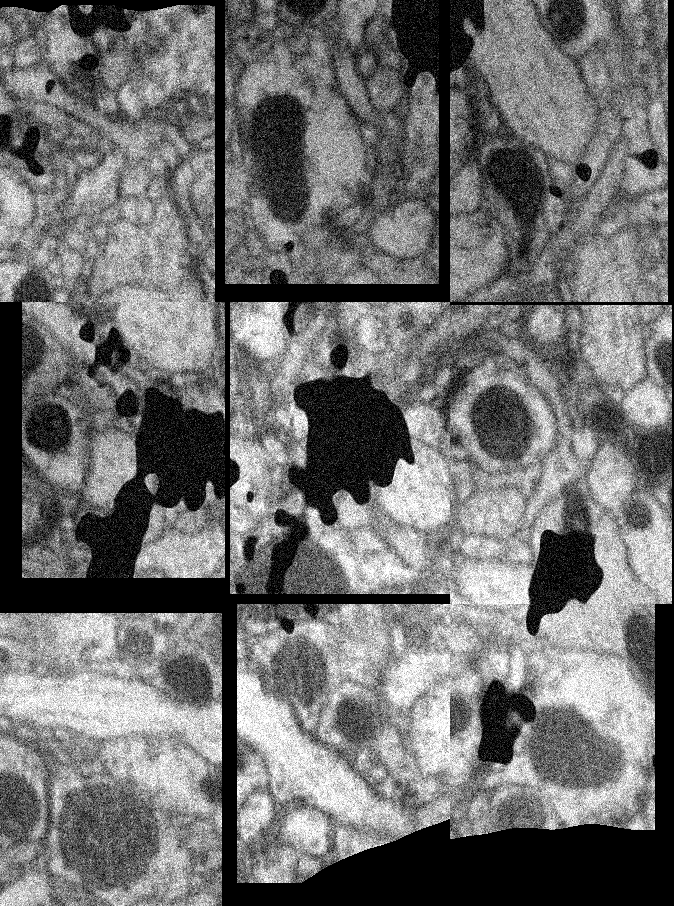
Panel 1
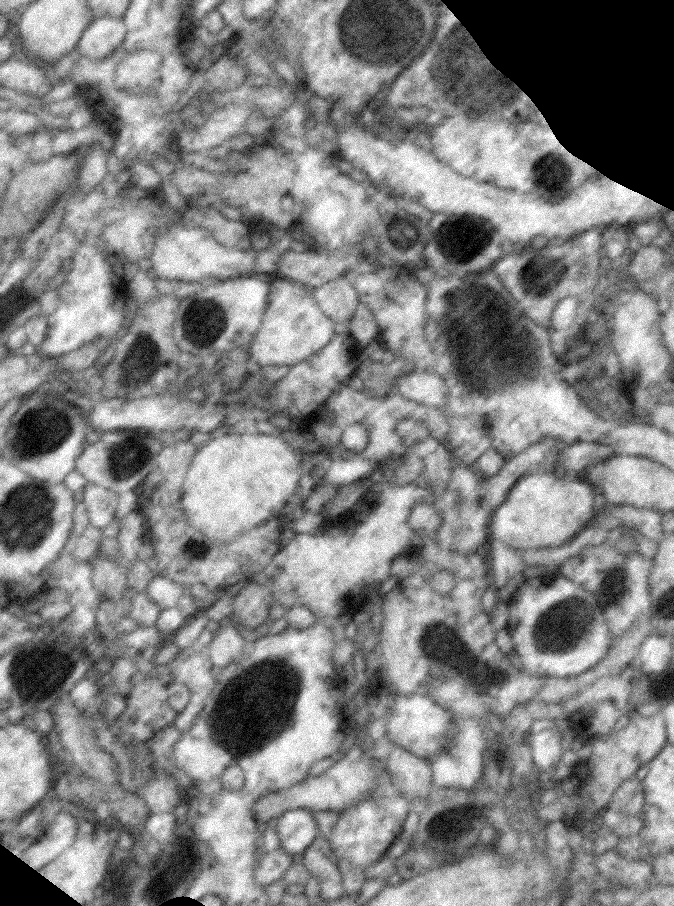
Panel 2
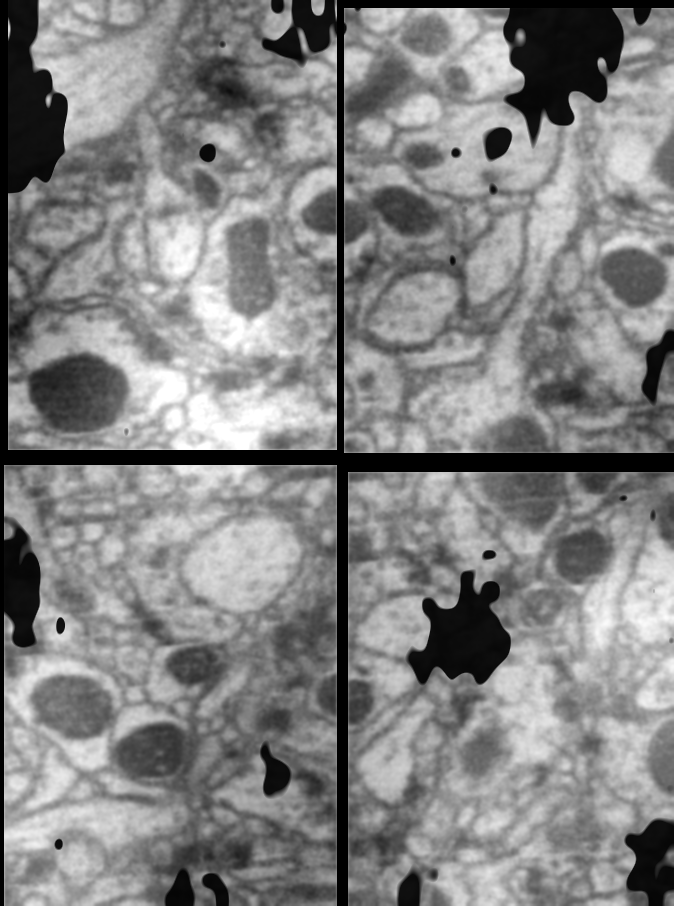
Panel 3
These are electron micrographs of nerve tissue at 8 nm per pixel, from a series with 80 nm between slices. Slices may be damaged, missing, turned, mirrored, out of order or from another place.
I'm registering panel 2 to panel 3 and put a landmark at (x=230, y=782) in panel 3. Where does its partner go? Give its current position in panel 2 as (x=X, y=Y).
(x=67, y=349)

